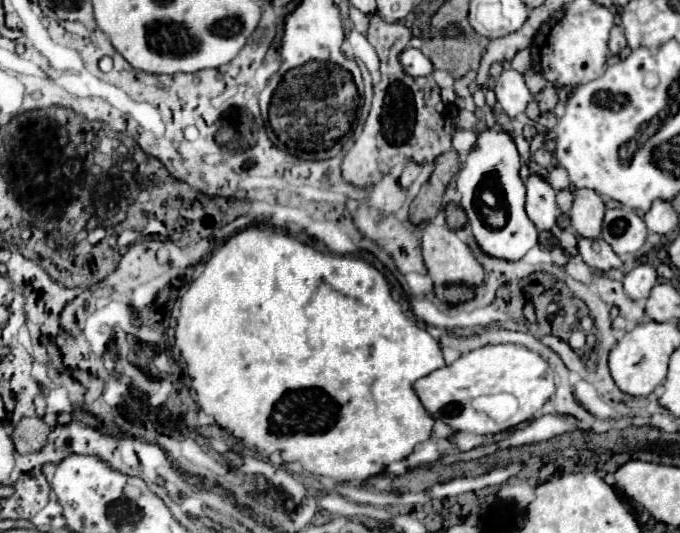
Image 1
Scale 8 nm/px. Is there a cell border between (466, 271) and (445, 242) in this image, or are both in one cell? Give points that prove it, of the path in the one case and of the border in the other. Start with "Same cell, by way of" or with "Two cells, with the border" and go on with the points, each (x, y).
Same cell, by way of (454, 256)

